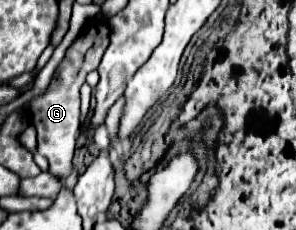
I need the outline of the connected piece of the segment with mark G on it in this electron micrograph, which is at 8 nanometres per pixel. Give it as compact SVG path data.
M92 20L84 26L78 40L72 42L72 46L66 50L64 60L60 62L60 78L52 78L50 88L44 96L34 98L30 104L28 120L38 130L38 152L48 158L50 172L54 176L68 176L72 170L72 156L76 148L76 138L80 132L80 86L86 82L88 72L96 70L100 64L100 58L104 50L108 48L108 26L106 22Z

